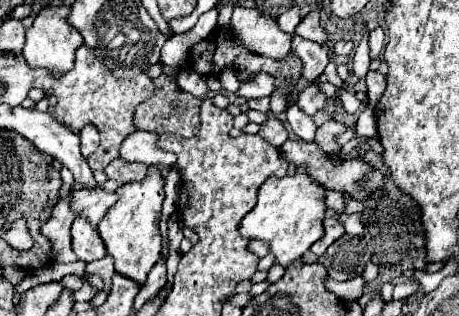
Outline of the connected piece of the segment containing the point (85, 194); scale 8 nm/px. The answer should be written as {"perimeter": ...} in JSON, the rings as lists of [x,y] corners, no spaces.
{"perimeter":[[[100,185],[94,189],[82,189],[78,193],[74,193],[72,197],[72,205],[70,209],[76,211],[78,215],[86,215],[88,221],[92,223],[92,227],[96,227],[100,223],[100,219],[104,217],[104,213],[118,201],[116,193],[108,193],[104,191]]]}

